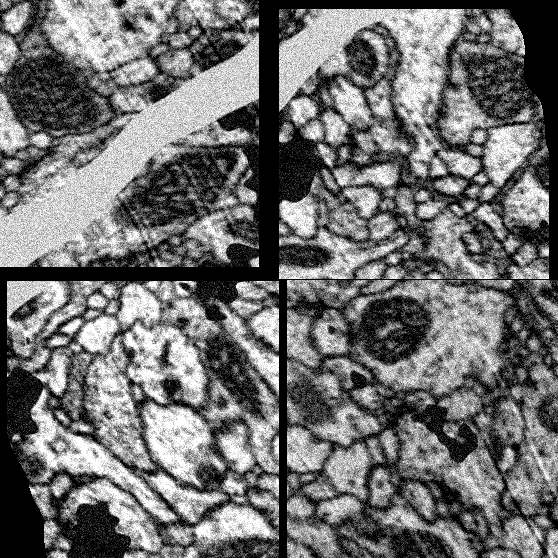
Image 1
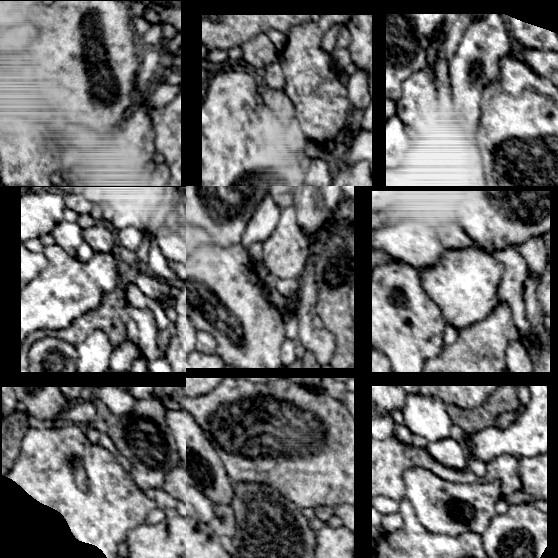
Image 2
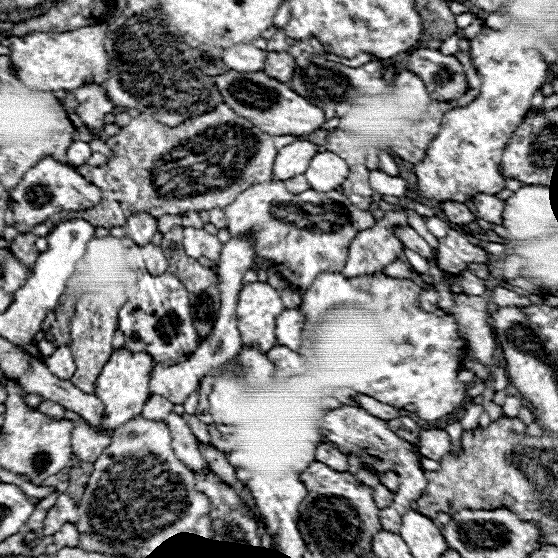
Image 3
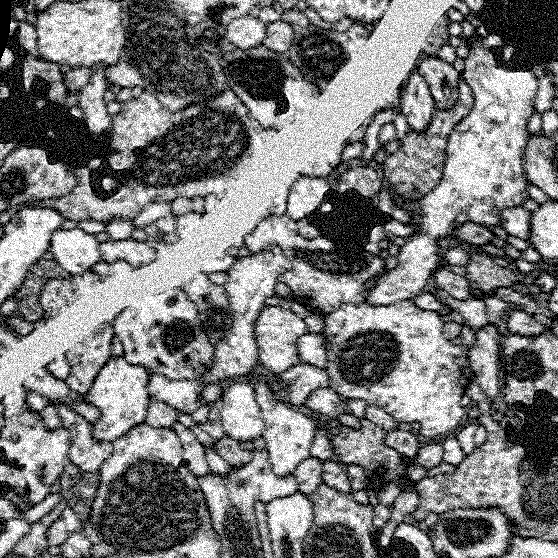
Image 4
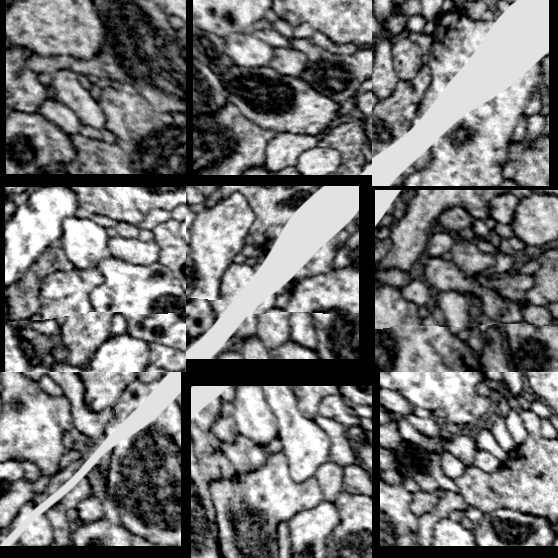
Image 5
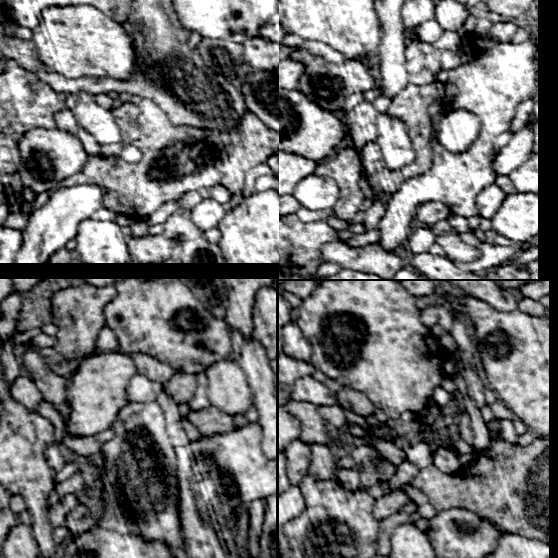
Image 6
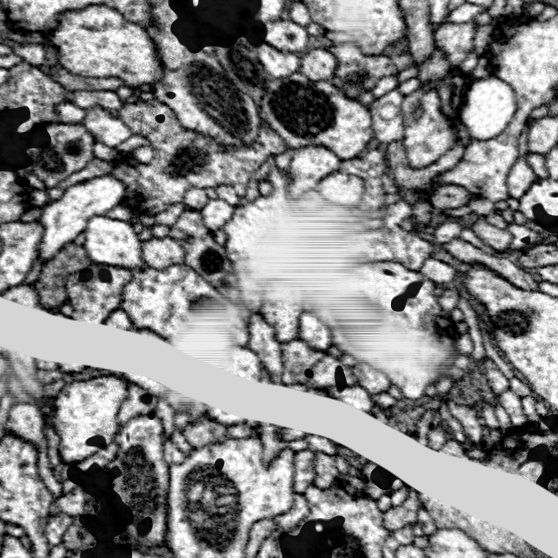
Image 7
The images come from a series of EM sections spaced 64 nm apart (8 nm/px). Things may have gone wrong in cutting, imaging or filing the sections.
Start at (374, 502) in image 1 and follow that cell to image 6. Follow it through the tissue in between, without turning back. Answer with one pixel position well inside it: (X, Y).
(296, 451)

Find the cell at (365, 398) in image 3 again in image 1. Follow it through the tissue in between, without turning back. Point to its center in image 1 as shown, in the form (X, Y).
(460, 404)

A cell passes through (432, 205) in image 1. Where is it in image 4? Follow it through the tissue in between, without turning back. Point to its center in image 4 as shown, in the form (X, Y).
(455, 257)

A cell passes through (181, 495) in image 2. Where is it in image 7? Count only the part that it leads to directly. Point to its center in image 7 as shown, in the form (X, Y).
(321, 64)

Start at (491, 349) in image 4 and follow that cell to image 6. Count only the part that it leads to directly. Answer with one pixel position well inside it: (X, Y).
(476, 386)

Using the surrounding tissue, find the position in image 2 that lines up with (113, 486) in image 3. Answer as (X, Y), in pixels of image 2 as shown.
(532, 203)

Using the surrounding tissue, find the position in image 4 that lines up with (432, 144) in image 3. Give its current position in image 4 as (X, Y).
(443, 167)

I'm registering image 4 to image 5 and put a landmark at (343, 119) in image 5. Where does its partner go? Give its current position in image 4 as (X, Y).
(361, 162)

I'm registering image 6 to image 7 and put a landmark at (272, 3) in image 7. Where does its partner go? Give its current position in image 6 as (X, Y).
(265, 0)

